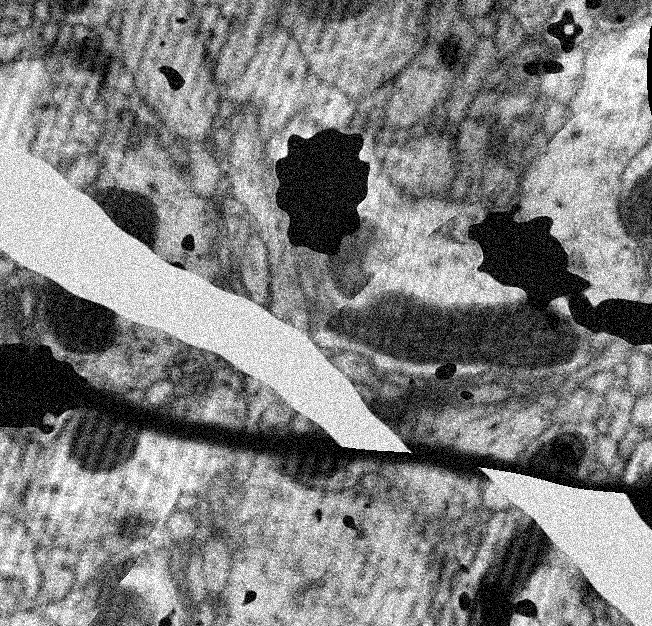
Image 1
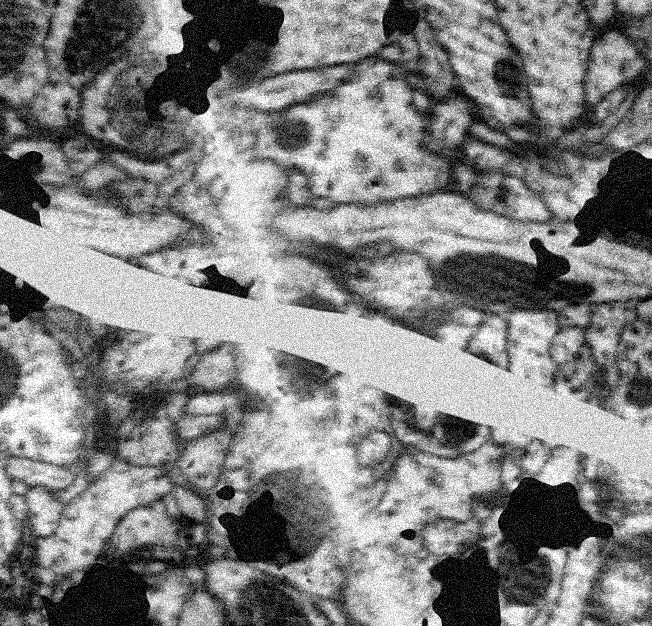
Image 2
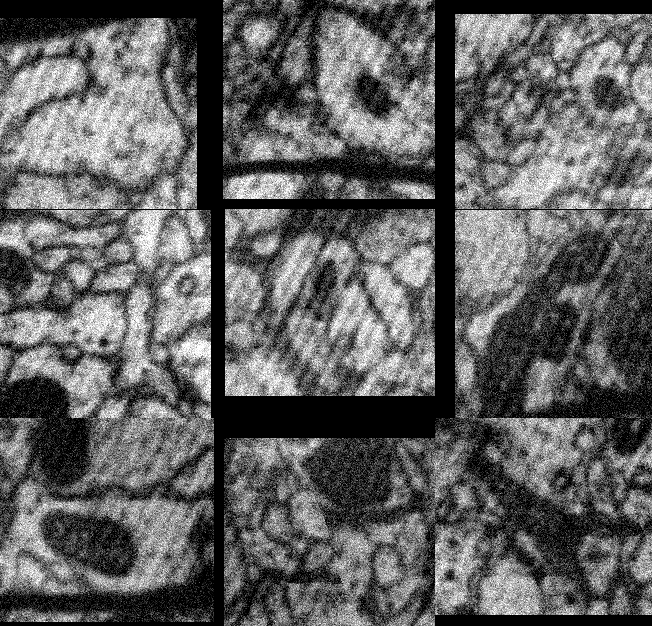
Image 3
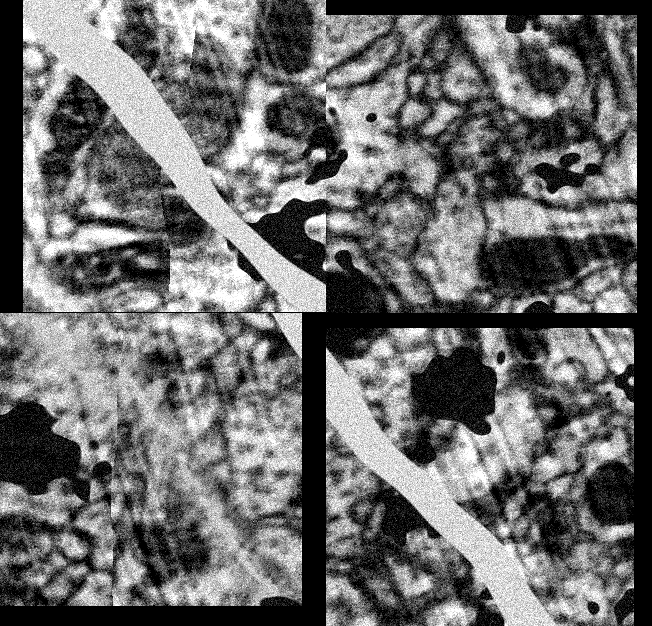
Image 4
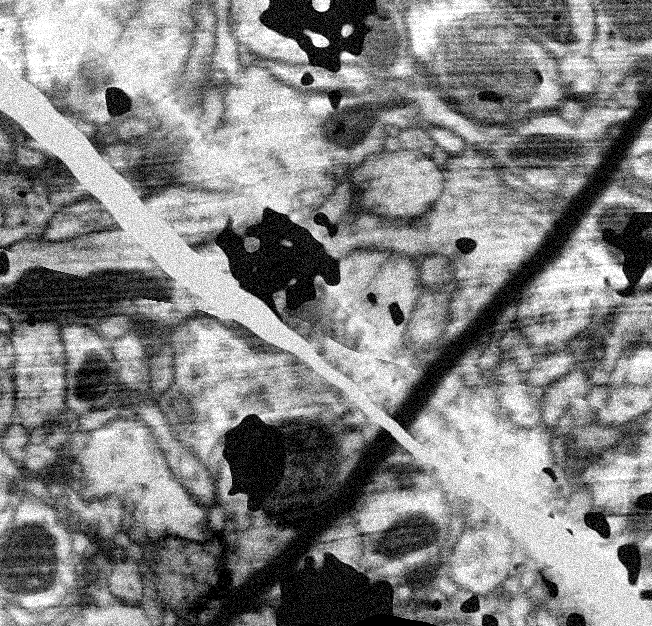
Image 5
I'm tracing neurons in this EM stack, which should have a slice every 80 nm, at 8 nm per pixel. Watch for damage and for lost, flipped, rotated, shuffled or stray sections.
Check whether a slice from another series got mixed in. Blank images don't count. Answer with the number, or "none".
1

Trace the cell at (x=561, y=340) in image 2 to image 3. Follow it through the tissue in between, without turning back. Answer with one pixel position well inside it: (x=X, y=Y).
(x=415, y=268)

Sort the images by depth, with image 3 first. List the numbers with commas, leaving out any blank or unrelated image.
3, 4, 5, 2

